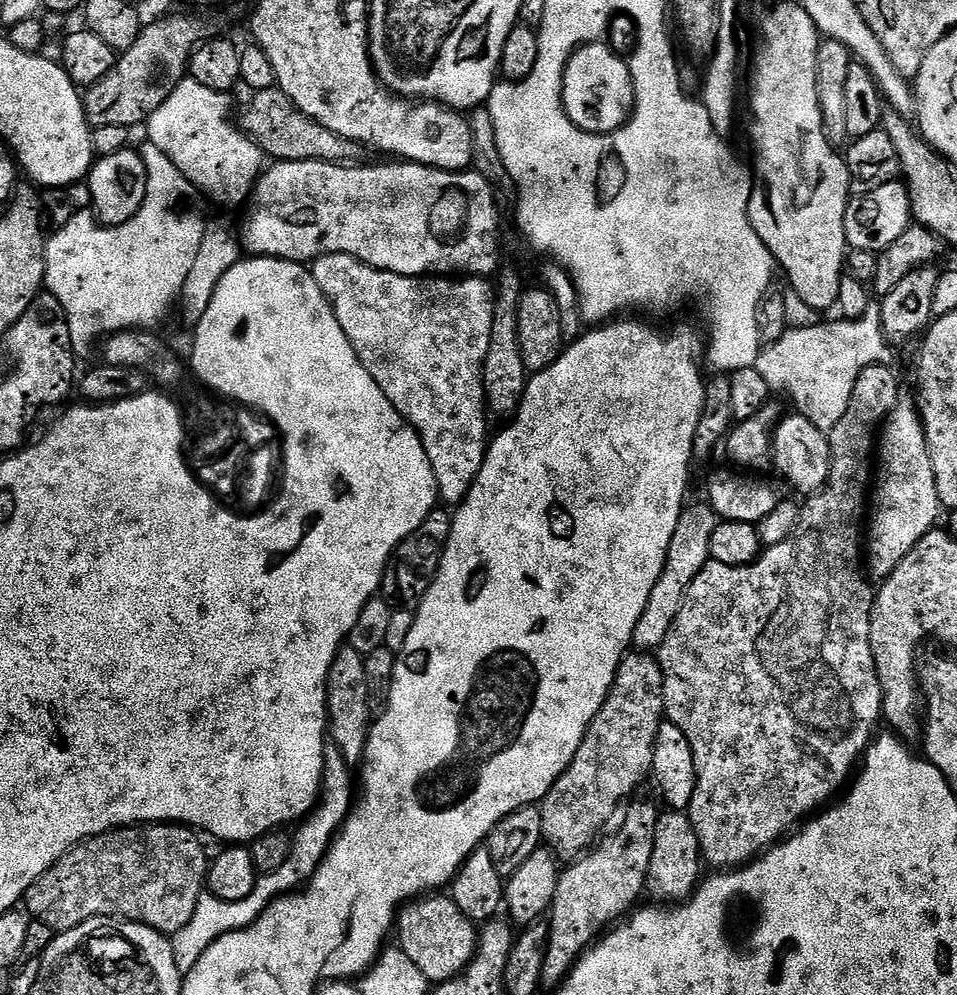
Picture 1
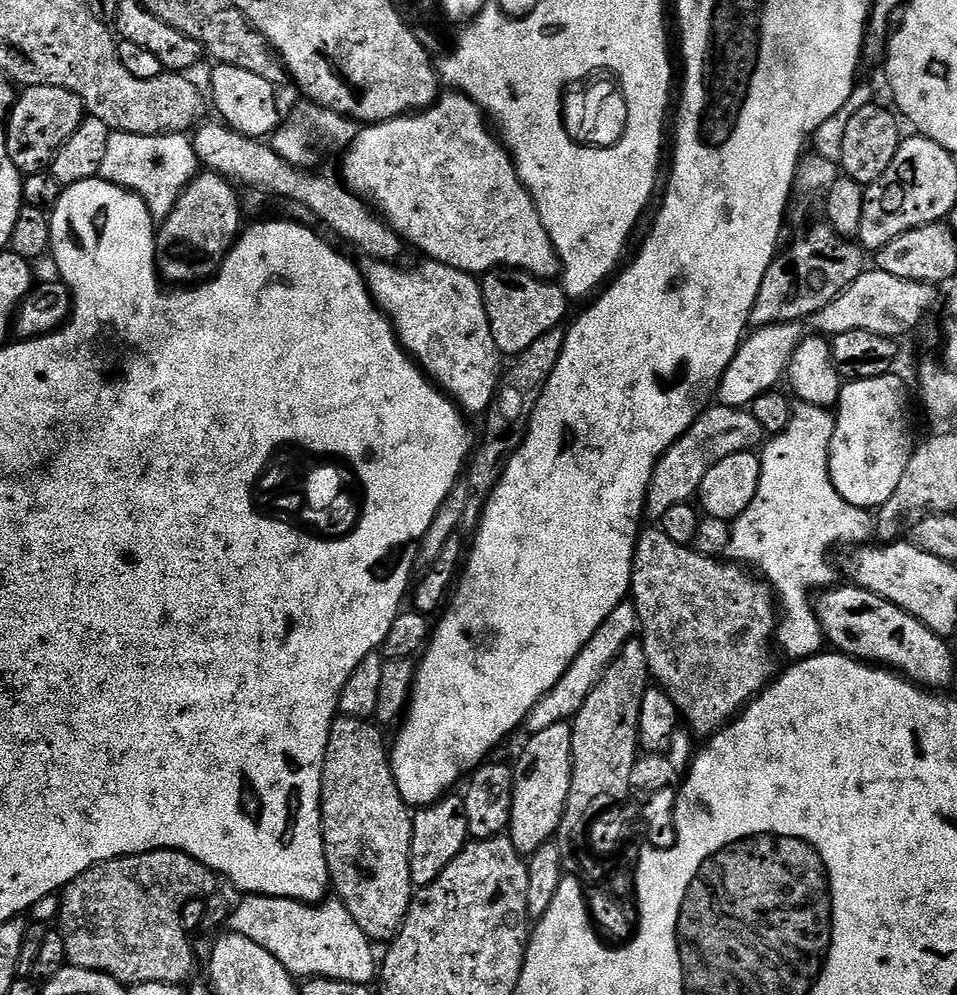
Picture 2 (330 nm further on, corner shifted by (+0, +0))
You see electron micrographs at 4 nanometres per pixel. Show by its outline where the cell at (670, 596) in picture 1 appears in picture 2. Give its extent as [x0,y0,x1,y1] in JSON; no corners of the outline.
[526,603,637,733]

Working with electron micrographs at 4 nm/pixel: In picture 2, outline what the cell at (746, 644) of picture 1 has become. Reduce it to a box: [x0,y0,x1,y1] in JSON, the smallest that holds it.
[630,526,778,738]

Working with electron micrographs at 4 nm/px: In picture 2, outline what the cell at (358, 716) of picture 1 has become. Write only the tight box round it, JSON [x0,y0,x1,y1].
[320,715,414,942]

